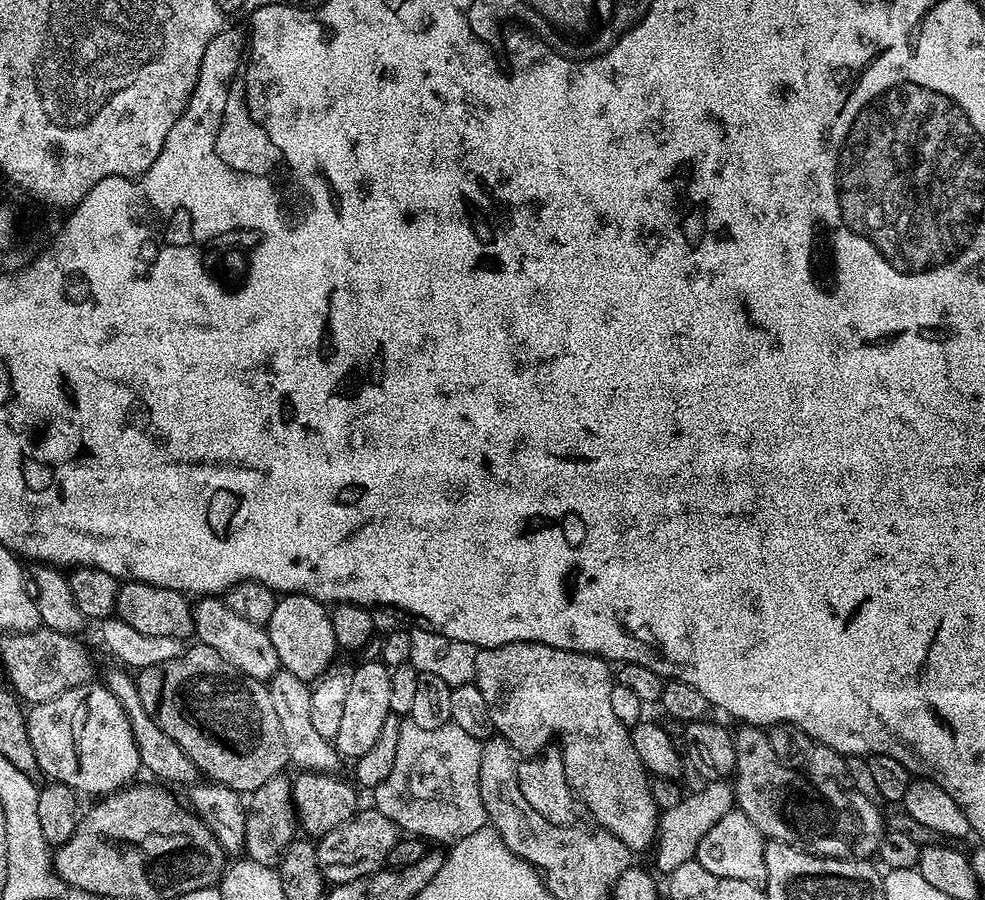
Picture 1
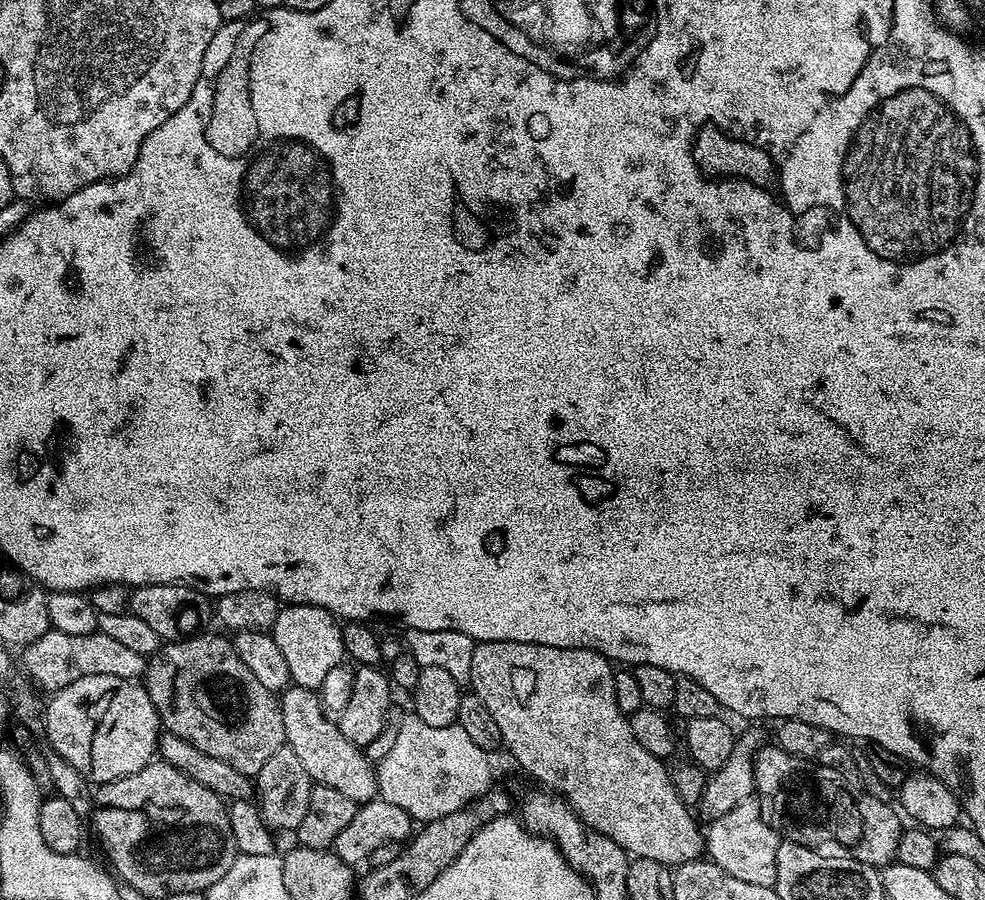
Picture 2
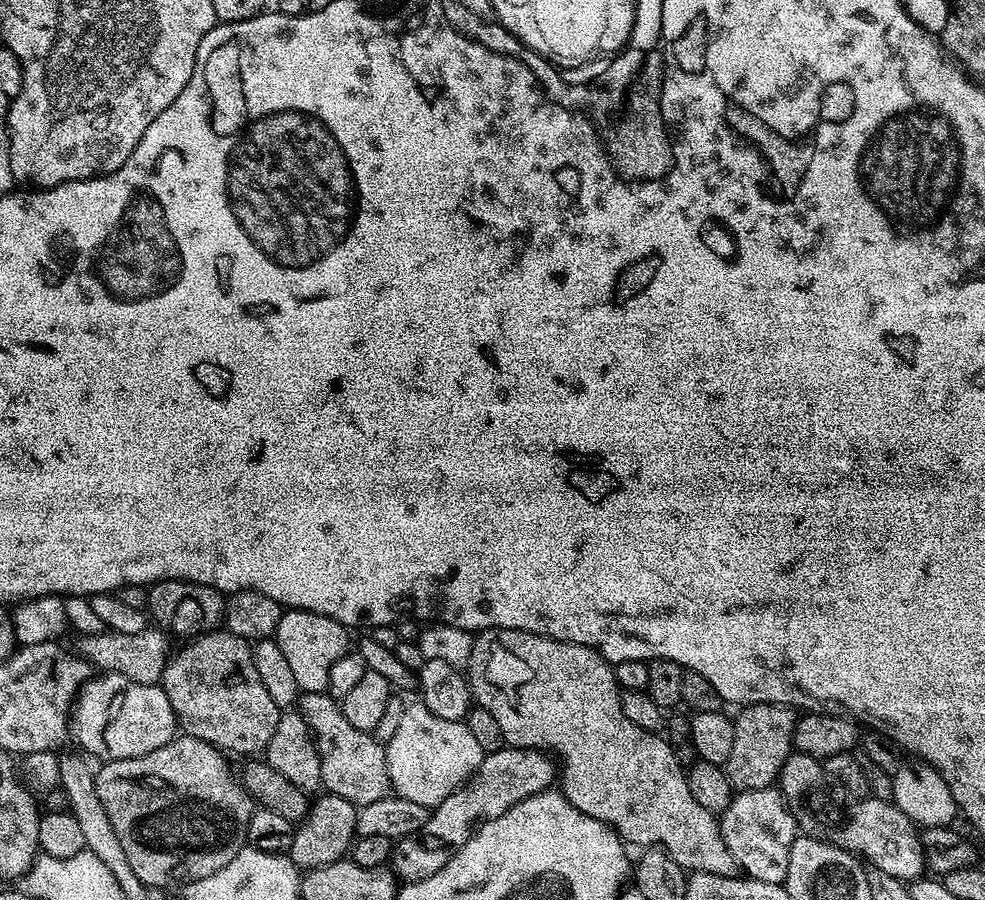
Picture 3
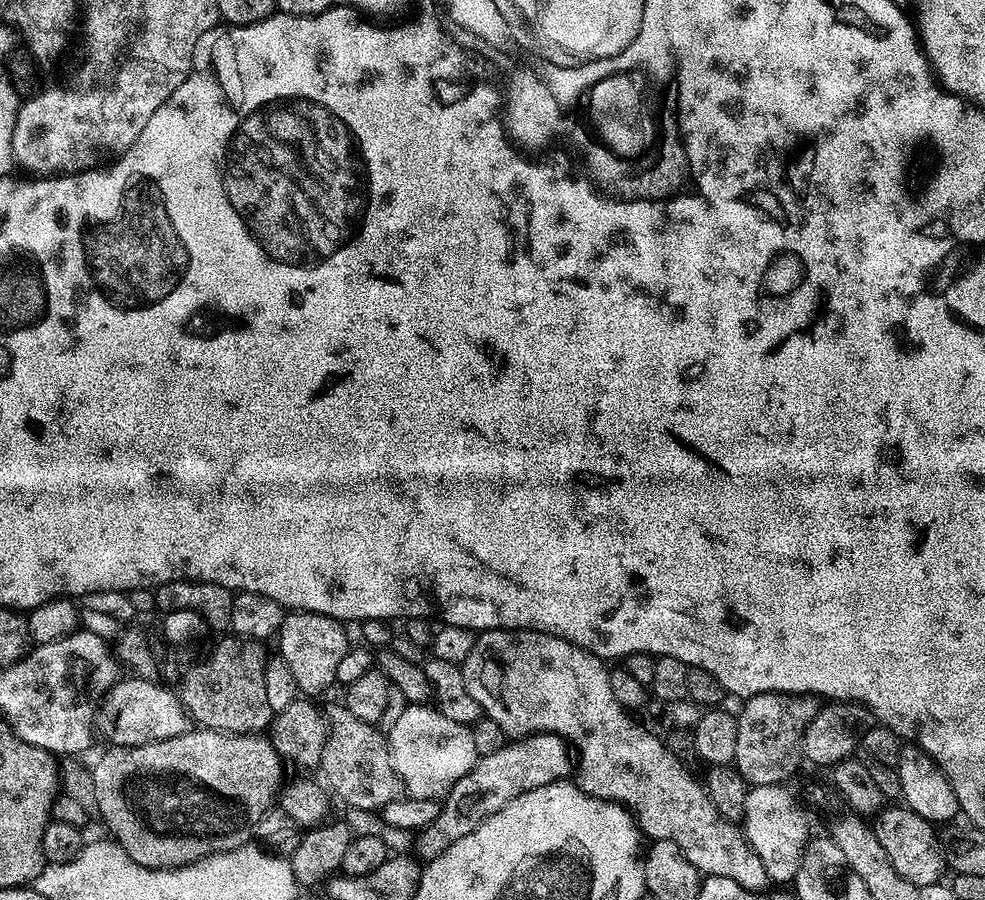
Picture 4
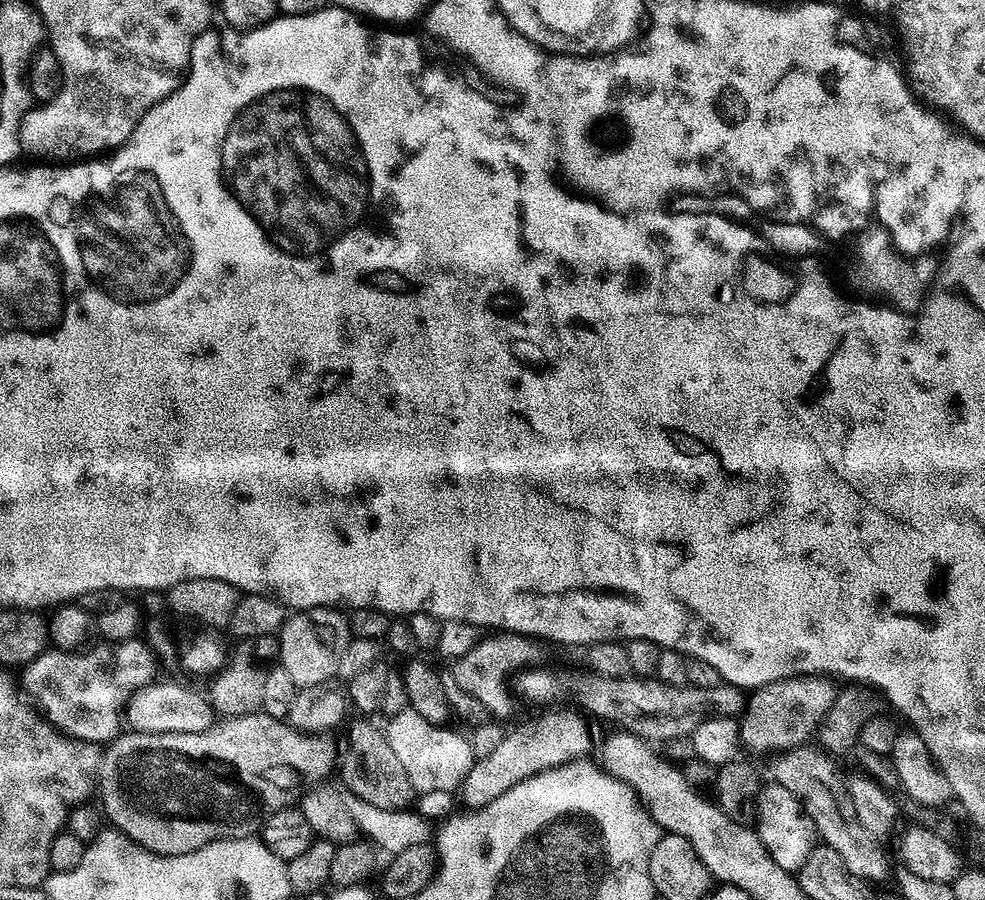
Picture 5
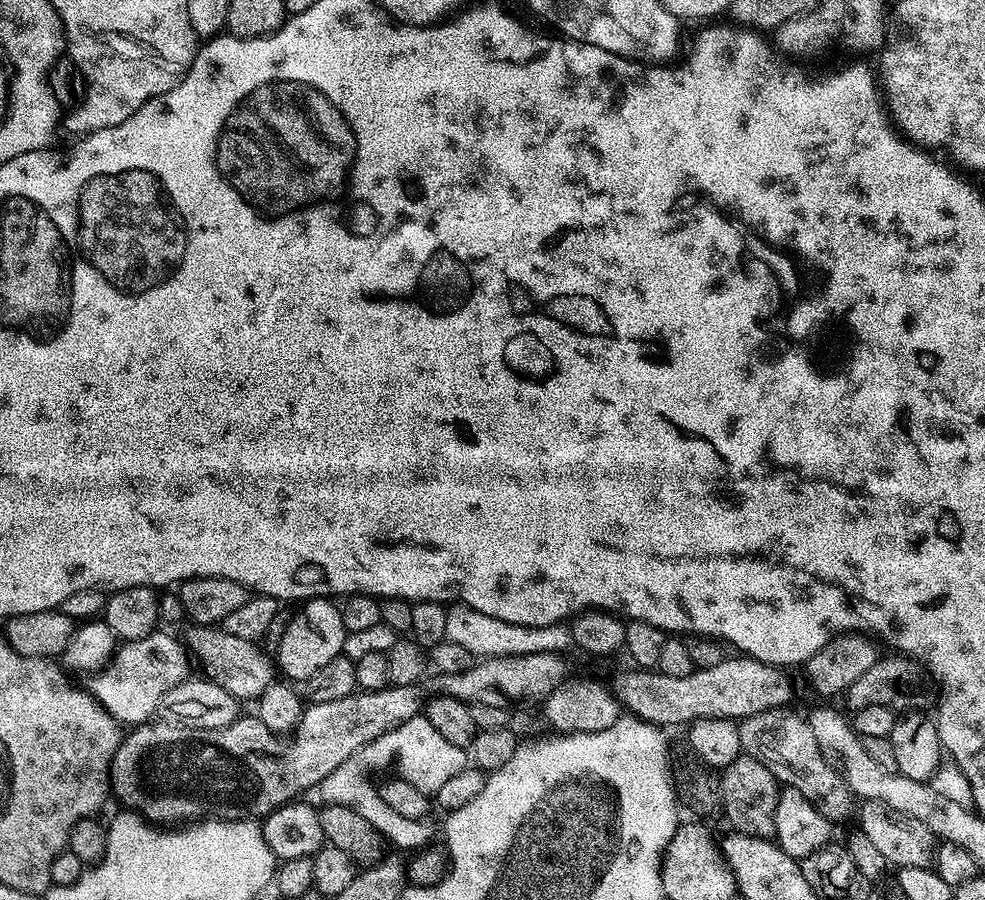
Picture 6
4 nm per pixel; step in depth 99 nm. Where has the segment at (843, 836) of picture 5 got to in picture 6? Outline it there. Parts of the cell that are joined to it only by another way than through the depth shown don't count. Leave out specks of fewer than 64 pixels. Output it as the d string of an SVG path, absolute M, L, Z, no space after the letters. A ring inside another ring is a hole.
M781 706L748 716L739 721L740 746L747 755L760 760L769 768L781 785L799 790L818 814L822 814L829 822L844 820L854 812L854 797L848 783L836 770L835 764L829 762L818 746L818 738L814 738L814 730L807 719L791 712L788 706Z

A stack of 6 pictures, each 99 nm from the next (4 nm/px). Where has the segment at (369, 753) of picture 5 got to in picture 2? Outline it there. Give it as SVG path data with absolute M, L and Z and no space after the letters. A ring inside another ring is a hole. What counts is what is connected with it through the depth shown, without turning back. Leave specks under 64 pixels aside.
M289 686L279 693L282 710L282 726L287 747L298 754L302 766L306 766L306 774L317 785L338 790L338 794L346 794L355 804L362 805L378 796L376 768L369 760L365 749L359 748L346 734L342 734L339 723L329 718L320 707L319 695L311 688Z

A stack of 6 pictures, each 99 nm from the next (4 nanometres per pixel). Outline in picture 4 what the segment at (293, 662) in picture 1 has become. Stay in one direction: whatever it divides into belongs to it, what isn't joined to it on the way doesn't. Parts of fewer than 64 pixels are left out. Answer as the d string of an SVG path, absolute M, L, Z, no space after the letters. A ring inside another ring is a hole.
M292 610L285 615L278 633L278 656L286 662L286 666L290 666L290 674L294 674L296 687L305 697L316 698L319 692L324 692L336 684L338 662L342 662L350 647L344 628L345 625L341 621L317 612Z

